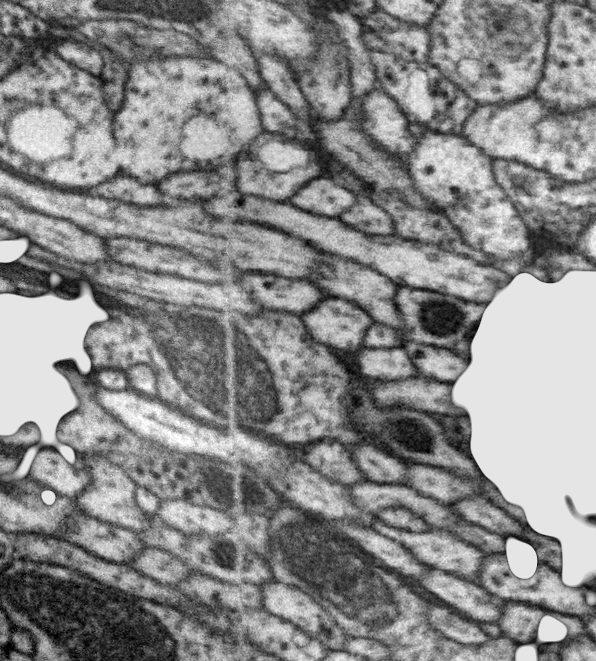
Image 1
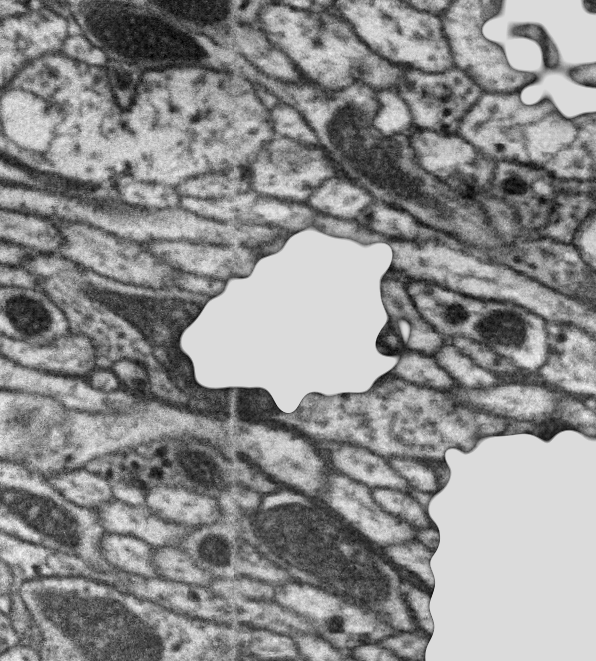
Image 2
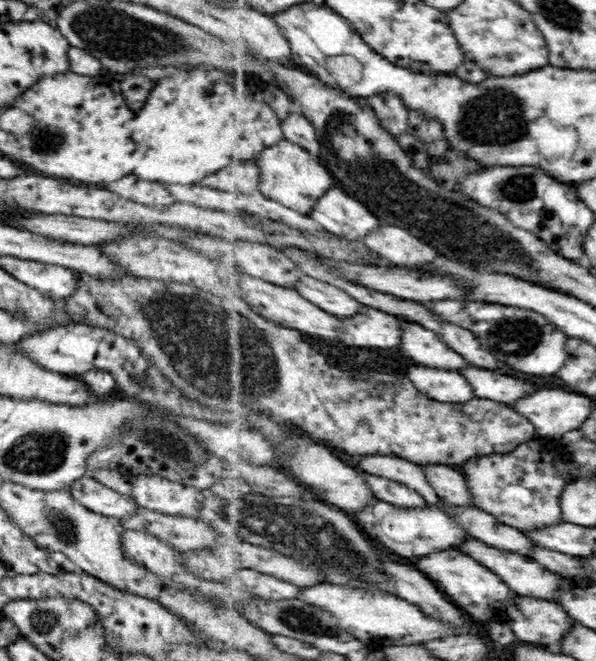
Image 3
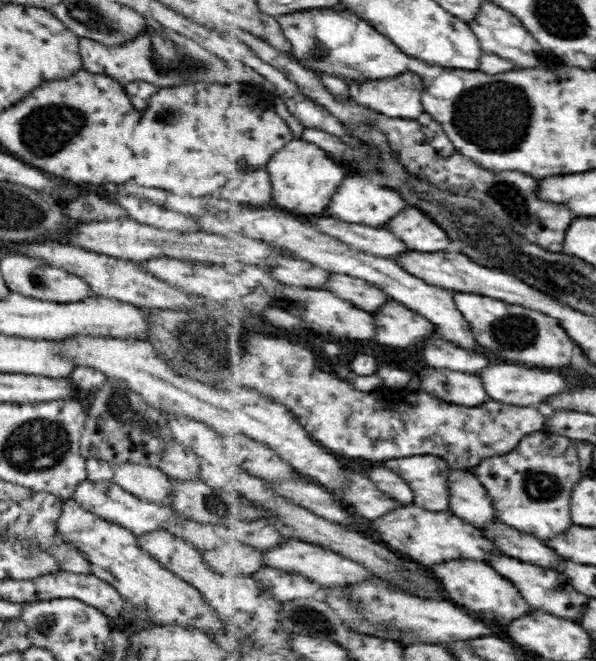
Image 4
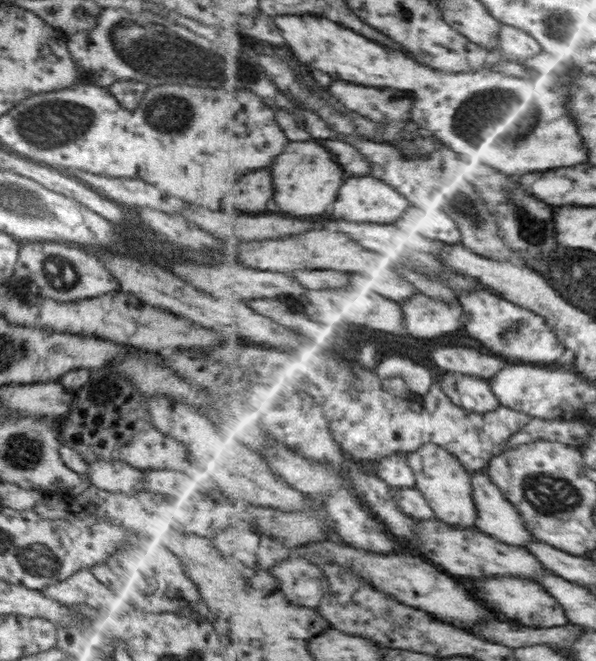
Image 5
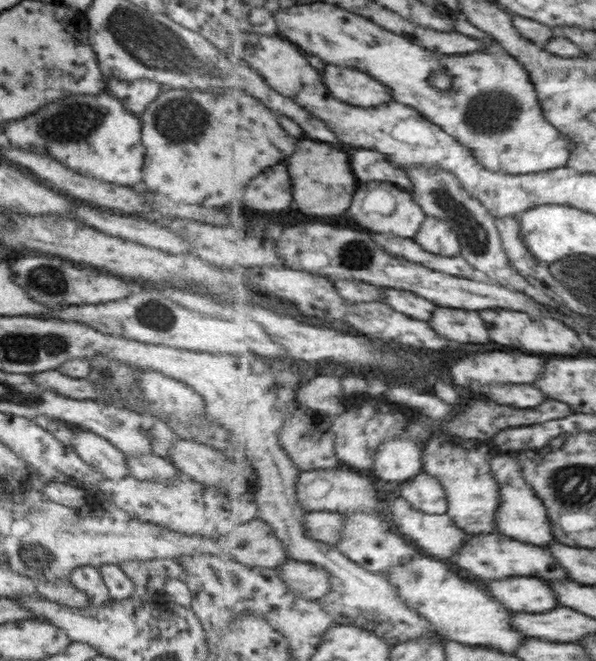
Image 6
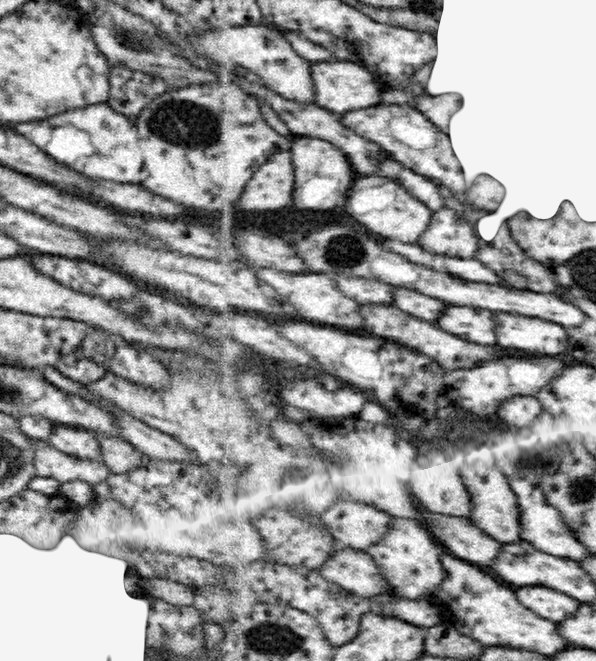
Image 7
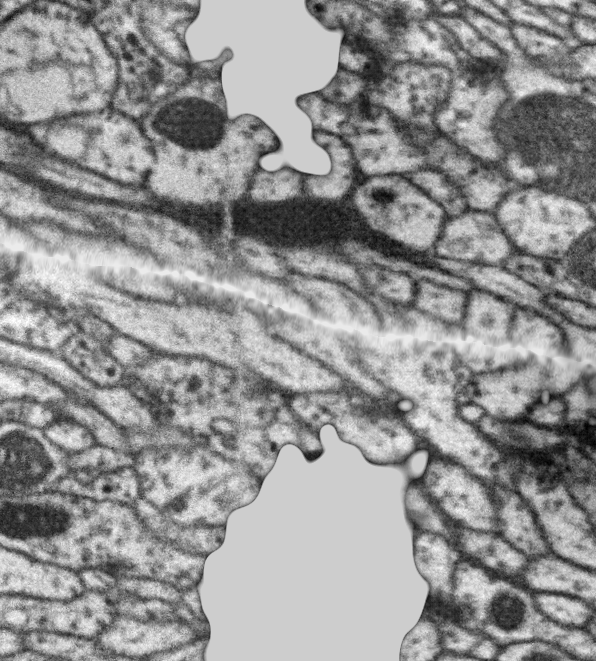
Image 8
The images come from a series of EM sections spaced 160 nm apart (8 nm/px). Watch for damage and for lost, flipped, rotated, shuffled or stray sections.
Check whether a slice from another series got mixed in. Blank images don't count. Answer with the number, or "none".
none

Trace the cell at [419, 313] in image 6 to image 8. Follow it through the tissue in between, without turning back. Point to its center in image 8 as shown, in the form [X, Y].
[448, 305]

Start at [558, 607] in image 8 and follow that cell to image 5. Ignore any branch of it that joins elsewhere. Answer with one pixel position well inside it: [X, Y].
[517, 599]

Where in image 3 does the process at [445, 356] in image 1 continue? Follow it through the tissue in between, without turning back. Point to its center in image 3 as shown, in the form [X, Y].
[492, 386]

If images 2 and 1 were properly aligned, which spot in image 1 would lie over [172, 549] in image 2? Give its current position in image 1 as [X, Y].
[178, 550]

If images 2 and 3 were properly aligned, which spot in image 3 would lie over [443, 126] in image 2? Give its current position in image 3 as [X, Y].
[438, 131]

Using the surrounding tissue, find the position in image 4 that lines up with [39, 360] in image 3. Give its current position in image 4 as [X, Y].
[36, 360]

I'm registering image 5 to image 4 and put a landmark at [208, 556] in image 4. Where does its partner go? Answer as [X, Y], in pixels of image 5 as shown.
[211, 551]

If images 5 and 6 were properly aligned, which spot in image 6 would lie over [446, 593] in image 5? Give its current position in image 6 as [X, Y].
[429, 589]

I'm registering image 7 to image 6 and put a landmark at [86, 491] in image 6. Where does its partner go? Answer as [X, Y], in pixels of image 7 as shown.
[79, 496]

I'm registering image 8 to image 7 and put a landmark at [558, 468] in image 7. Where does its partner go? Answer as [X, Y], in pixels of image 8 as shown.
[557, 471]

